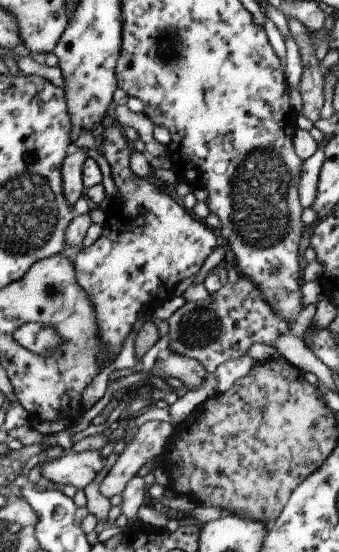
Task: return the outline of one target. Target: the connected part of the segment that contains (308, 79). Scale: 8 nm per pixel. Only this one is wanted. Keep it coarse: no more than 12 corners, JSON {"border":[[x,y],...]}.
{"border":[[287,18],[303,71],[300,114],[314,121],[322,108],[319,62],[305,26]]}

